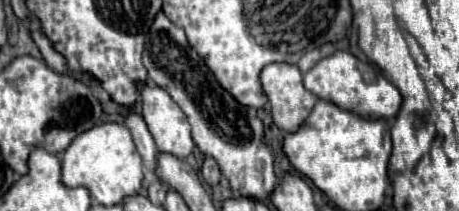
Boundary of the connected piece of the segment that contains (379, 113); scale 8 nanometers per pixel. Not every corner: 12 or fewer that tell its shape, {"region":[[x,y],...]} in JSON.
{"region":[[336,51],[304,73],[320,99],[390,121],[402,95],[370,63]]}

